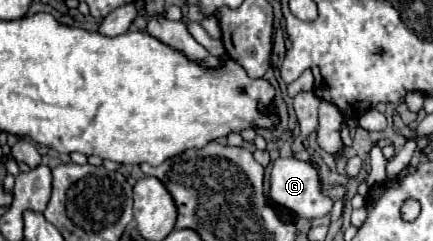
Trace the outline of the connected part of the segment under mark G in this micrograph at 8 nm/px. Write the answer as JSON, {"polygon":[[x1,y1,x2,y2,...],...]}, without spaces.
{"polygon":[[279,157,277,161,273,161,273,169,271,169,271,189,269,195,275,203,295,211,299,217,307,217,307,219,315,219,315,217,323,217,331,211,333,201,319,189,319,177,315,169,307,169,307,161,299,161,295,157,283,159]]}

